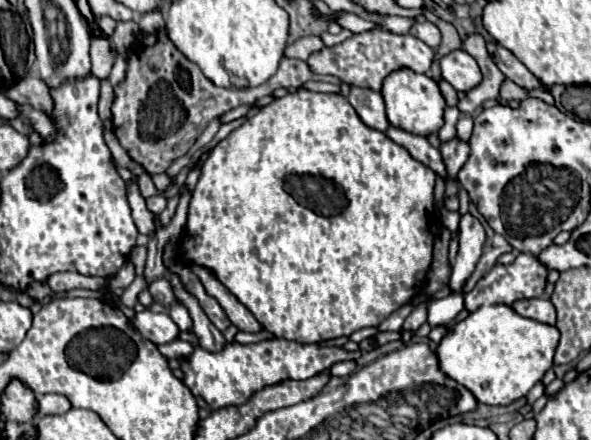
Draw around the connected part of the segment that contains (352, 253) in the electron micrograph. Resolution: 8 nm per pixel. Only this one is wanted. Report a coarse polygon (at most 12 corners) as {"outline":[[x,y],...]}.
{"outline":[[298,89],[212,149],[178,251],[276,337],[422,289],[432,169]]}

